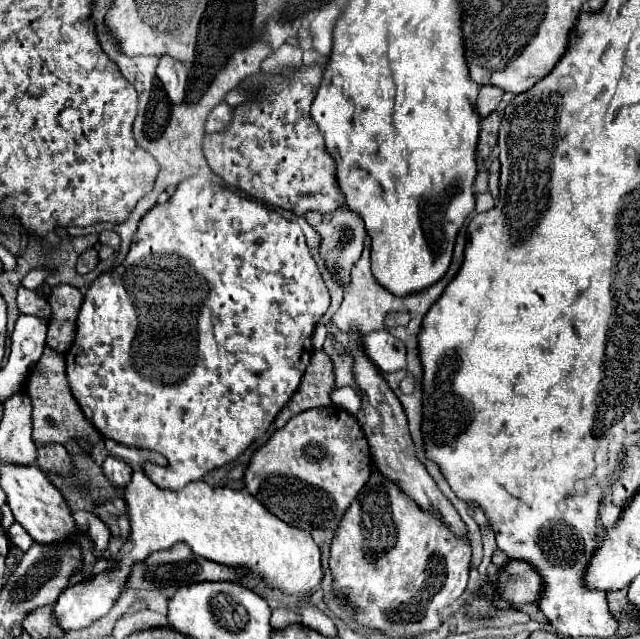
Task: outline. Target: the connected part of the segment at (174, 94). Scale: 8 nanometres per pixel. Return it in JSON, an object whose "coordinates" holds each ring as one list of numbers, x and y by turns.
{"coordinates":[[161,56,159,64,157,64,157,78,161,80,161,84,173,104,183,100,185,84,187,84,187,68,179,60]]}

